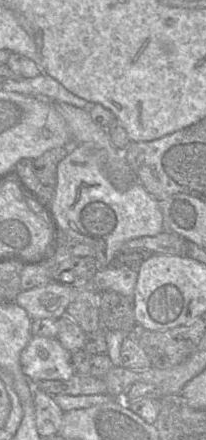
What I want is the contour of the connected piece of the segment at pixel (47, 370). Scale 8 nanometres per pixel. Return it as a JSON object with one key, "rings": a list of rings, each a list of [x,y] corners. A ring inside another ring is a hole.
{"rings":[[[32,336],[20,355],[23,374],[37,383],[46,380],[69,380],[73,375],[71,352],[57,338]]]}

